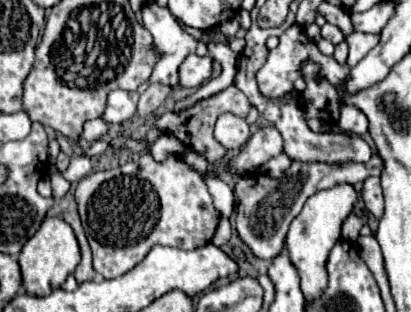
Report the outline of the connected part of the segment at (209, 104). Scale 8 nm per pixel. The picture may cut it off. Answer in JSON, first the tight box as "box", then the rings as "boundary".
{"box":[154,86,250,168],"boundary":[[[228,86],[226,90],[222,90],[220,94],[212,96],[212,98],[206,98],[206,100],[200,100],[196,102],[192,108],[188,110],[180,110],[180,112],[164,112],[162,116],[156,118],[154,122],[154,128],[158,128],[162,134],[170,134],[174,138],[178,138],[186,148],[190,148],[192,152],[204,156],[208,160],[208,164],[214,164],[216,168],[220,168],[224,164],[224,154],[226,150],[218,146],[218,142],[214,140],[212,136],[212,130],[214,130],[214,124],[218,120],[220,114],[224,112],[230,112],[230,114],[236,114],[240,118],[246,118],[248,116],[248,110],[250,110],[250,102],[248,98],[236,88],[236,86]]]}

